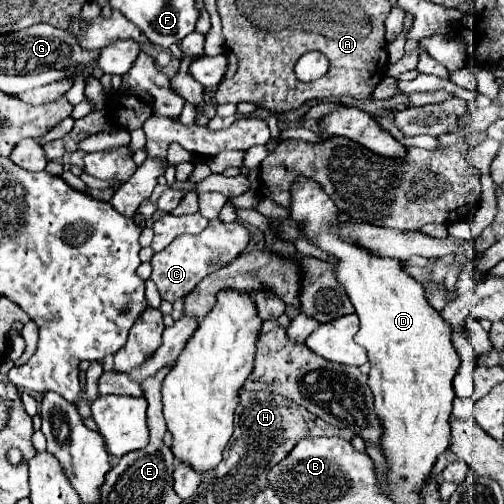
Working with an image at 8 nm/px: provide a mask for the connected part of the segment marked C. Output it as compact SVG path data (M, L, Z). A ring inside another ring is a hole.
M218 219L210 221L208 227L198 235L182 235L176 237L164 251L154 253L152 265L152 281L156 283L160 297L164 301L174 303L188 295L208 273L228 265L234 257L238 257L250 241L250 233L244 225L238 223L222 223Z

